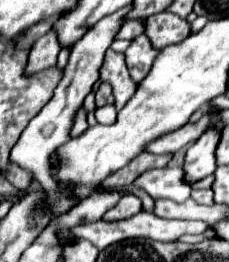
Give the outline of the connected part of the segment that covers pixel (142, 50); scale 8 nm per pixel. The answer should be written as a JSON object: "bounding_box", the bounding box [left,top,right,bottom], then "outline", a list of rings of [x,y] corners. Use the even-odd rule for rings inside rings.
{"bounding_box":[126,34,161,84],"outline":[[[141,34],[138,38],[132,40],[132,44],[128,46],[126,54],[126,66],[128,72],[132,76],[132,80],[137,84],[140,80],[150,72],[152,62],[156,60],[156,54],[160,54],[161,50],[157,50],[152,46],[149,38],[145,34]]]}

